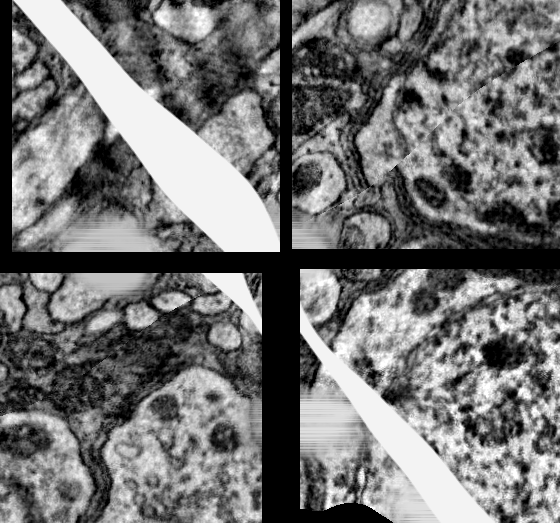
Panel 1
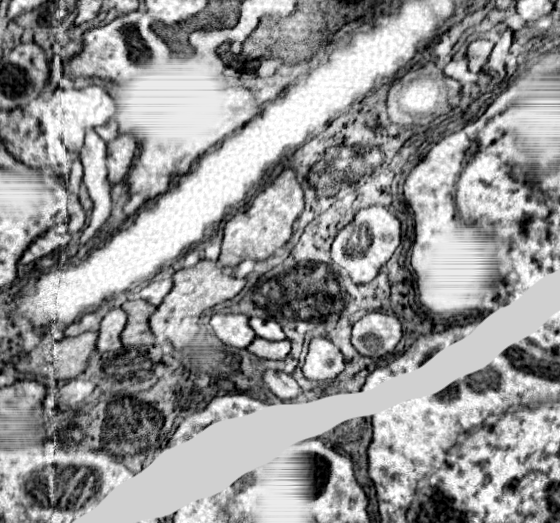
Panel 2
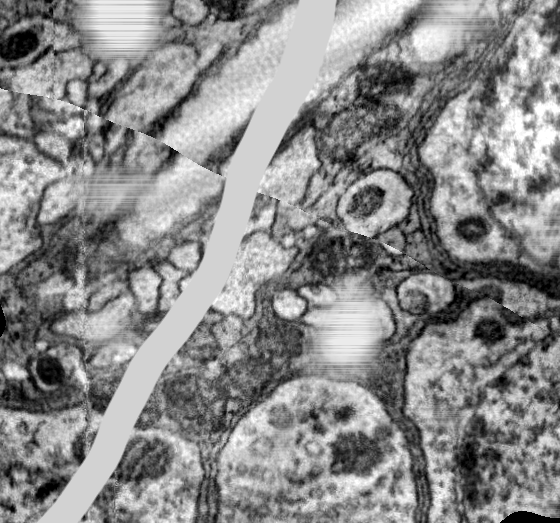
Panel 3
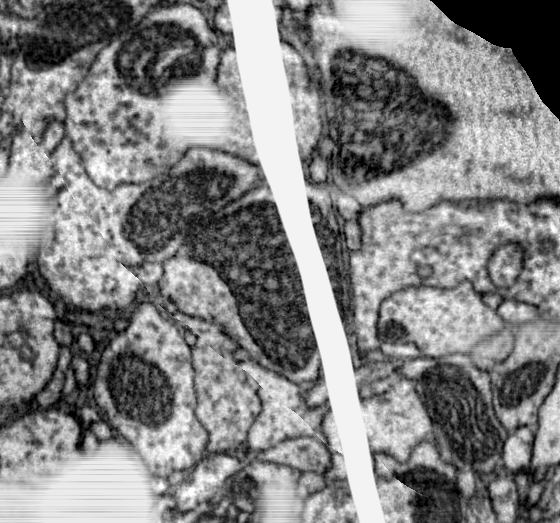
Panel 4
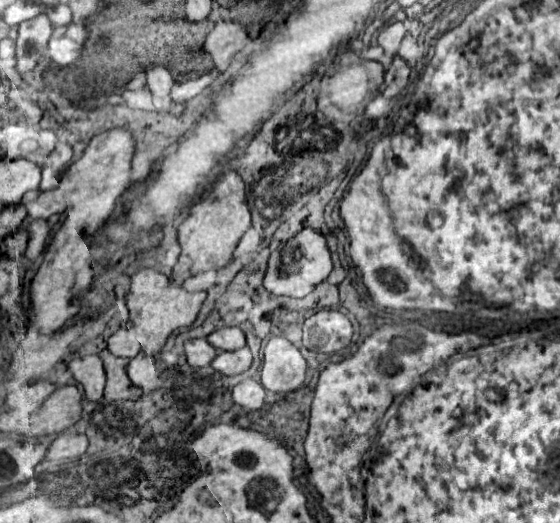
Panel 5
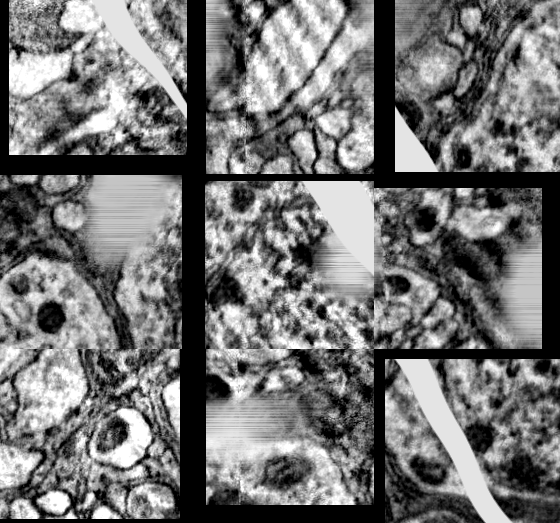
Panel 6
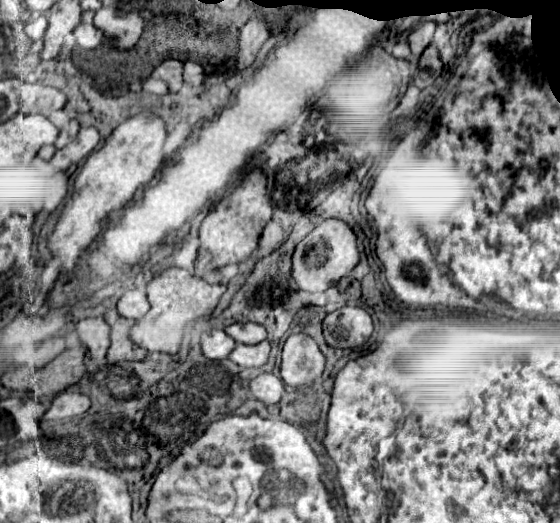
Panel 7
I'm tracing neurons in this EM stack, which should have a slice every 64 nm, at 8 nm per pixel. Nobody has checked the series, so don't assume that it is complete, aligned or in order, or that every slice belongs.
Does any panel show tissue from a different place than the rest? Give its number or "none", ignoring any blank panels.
4

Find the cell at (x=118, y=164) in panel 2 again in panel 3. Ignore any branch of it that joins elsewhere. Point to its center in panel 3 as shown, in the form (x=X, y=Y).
(x=115, y=136)

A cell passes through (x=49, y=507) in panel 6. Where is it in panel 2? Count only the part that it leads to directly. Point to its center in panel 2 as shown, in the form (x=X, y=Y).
(x=265, y=328)

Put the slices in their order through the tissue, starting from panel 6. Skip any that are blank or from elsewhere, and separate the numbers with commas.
6, 1, 5, 7, 3, 2

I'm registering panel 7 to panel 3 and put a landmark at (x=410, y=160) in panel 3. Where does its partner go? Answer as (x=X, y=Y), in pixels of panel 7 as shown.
(x=360, y=203)

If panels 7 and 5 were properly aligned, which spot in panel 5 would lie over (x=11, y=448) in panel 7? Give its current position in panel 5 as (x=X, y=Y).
(x=7, y=490)

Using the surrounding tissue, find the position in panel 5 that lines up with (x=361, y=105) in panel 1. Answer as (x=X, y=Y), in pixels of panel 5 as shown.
(x=344, y=180)

